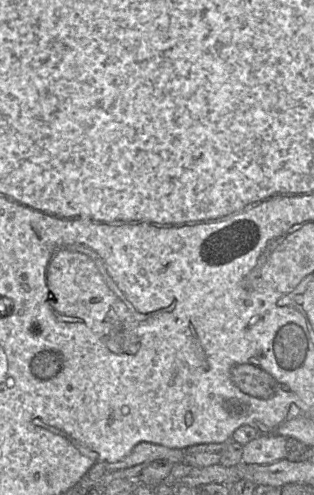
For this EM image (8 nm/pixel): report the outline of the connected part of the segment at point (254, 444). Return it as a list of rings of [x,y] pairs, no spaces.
[[[259,435],[243,445],[242,463],[270,464],[286,457],[286,440],[283,436]]]

